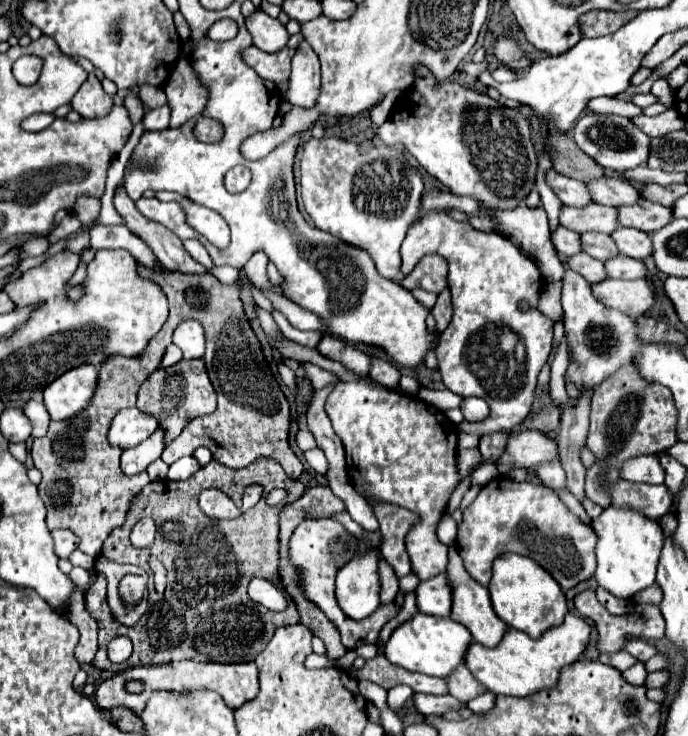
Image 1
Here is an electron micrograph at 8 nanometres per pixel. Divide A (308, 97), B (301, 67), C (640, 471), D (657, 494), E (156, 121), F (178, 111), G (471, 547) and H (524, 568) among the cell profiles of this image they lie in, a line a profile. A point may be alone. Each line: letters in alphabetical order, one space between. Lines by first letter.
A B
C
D
E
F
G
H

